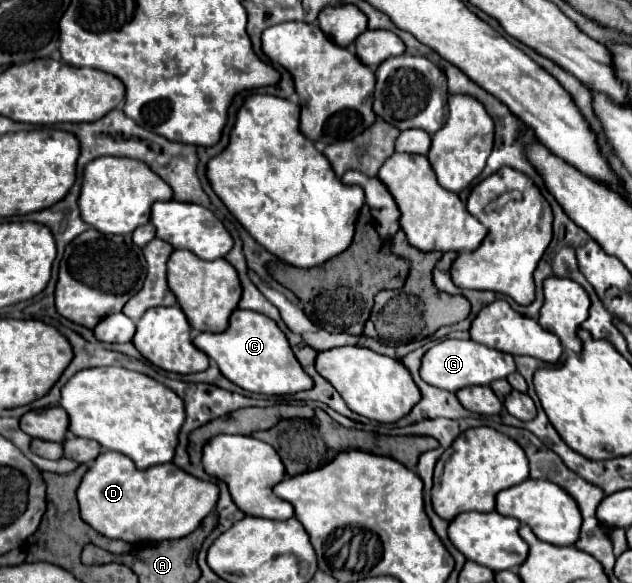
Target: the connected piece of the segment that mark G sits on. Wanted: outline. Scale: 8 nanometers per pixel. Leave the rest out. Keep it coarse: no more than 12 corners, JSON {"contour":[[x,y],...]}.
{"contour":[[442,340],[420,376],[458,392],[506,378],[510,354],[472,340]]}

